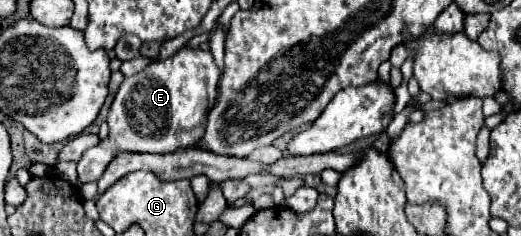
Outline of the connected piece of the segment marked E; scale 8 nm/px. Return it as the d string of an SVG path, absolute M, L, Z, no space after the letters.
M181 48L167 60L151 62L143 72L129 76L117 90L109 110L109 140L83 152L77 162L79 180L97 182L111 158L121 150L169 154L175 150L193 148L205 134L207 114L213 106L213 88L219 82L219 68L211 52L201 48Z

